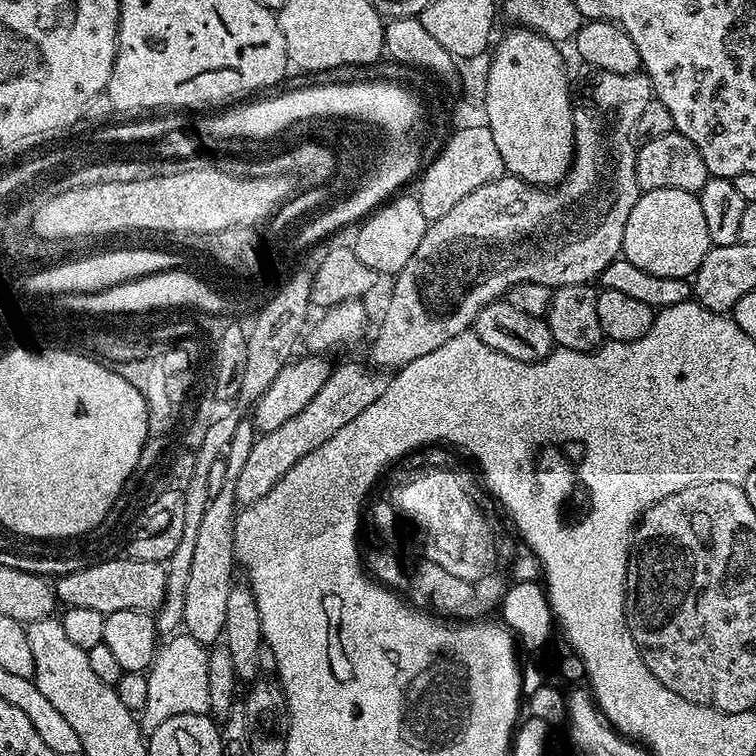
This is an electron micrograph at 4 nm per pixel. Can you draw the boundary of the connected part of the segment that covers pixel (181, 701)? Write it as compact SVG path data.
M177 633L165 645L157 649L152 667L147 672L149 697L146 707L140 713L140 727L150 734L169 718L179 714L205 715L209 709L208 700L208 655L207 647L193 640L185 633Z

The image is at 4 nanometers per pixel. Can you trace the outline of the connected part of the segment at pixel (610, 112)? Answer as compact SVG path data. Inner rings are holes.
M599 70L591 73L584 80L580 89L575 89L572 96L572 122L574 132L574 148L572 149L572 164L568 167L568 174L555 186L541 186L539 184L527 184L516 176L507 174L495 180L492 184L478 186L474 194L466 194L458 206L453 206L442 218L431 221L424 232L422 242L418 242L418 250L410 254L410 262L402 266L402 270L395 273L392 284L392 293L388 296L388 305L384 308L384 317L380 320L380 329L372 340L371 363L380 370L399 370L412 364L414 358L422 358L422 354L430 354L430 350L438 350L446 345L459 341L464 331L471 329L476 323L478 314L487 304L495 300L507 297L509 288L518 286L519 283L541 283L553 290L562 286L574 286L575 284L592 284L610 266L610 262L617 259L622 252L622 234L626 234L626 218L630 218L630 210L634 210L634 202L638 202L641 191L638 186L638 174L636 173L637 141L634 139L636 123L646 110L646 102L654 98L650 78L643 71L634 74L610 74Z

